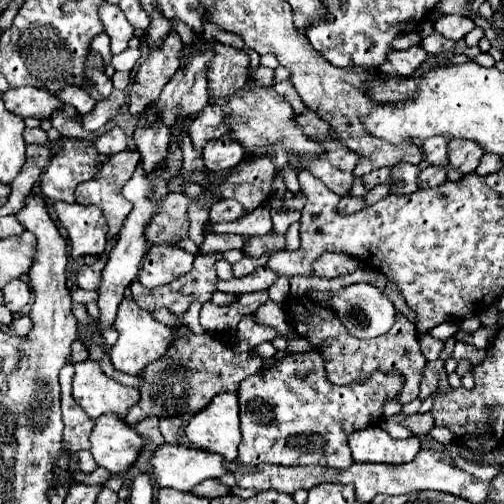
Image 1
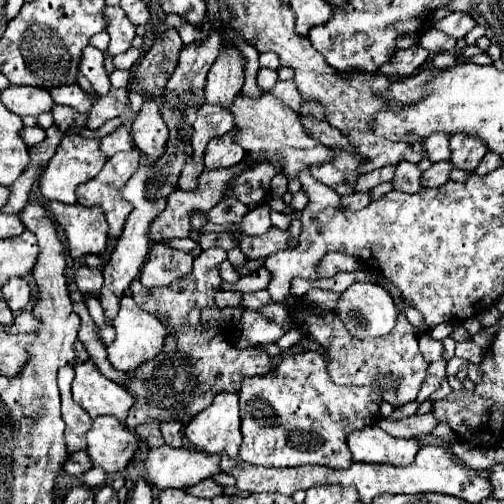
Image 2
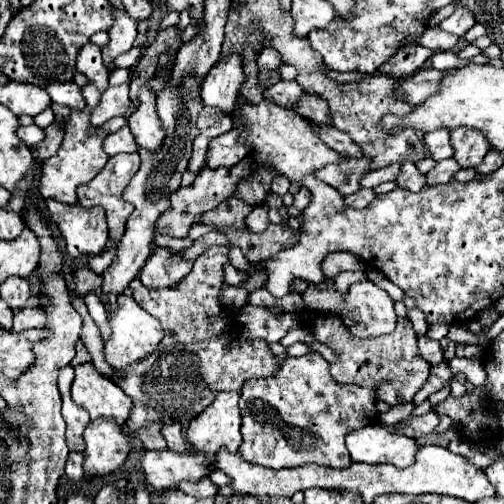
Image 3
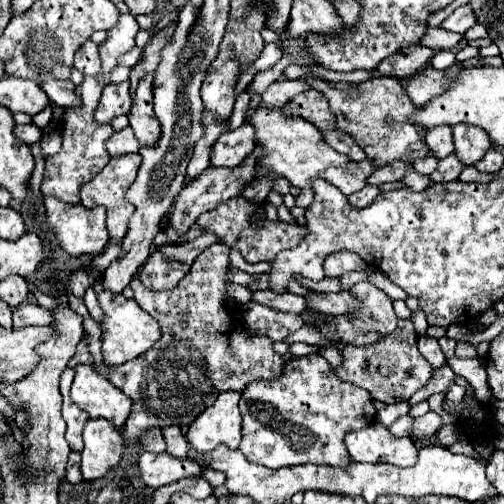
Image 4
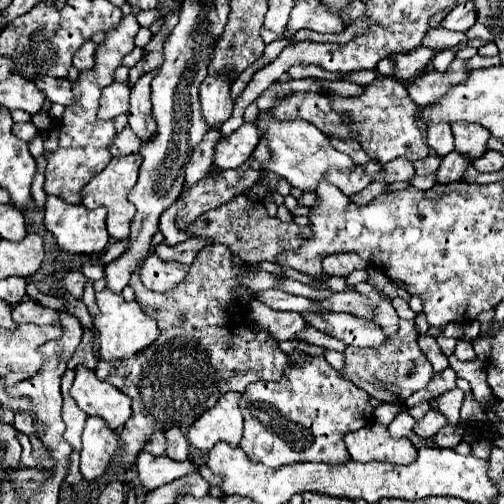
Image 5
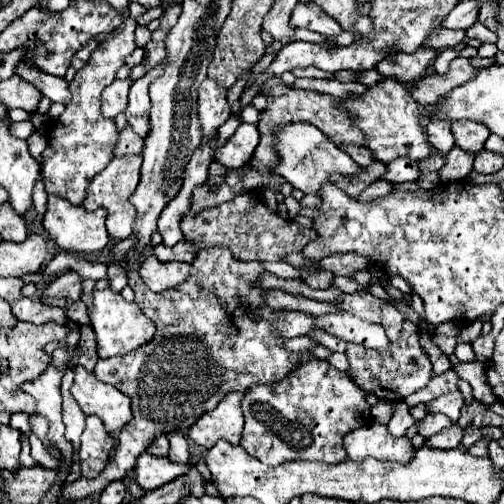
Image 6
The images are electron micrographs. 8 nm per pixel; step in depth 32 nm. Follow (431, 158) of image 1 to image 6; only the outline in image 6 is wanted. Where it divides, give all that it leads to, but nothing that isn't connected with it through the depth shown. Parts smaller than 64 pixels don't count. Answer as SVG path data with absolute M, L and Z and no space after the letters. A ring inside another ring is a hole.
M438 120L428 124L428 142L434 146L440 154L448 154L454 146L454 136L450 132L450 120Z

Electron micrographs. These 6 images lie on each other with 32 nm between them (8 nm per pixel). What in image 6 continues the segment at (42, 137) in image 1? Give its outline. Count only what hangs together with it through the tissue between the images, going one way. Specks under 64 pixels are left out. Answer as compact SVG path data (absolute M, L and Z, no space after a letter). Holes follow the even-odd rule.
M12 122L10 132L12 132L16 138L28 140L28 138L30 138L30 136L36 132L36 128L32 126L32 122Z

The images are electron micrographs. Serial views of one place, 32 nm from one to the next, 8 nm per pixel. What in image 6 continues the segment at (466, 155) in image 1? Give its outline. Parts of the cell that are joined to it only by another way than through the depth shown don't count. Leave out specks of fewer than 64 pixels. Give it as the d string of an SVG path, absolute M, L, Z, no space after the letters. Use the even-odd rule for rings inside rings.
M460 120L460 122L452 122L452 134L456 138L458 148L470 154L478 154L480 150L484 150L484 142L488 140L490 130L478 122Z

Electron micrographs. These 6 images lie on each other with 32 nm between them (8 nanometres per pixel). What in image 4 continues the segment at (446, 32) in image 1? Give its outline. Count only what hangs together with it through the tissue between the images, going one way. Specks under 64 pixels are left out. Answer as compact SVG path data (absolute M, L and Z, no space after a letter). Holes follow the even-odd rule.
M460 6L456 8L440 26L448 32L456 32L456 34L464 34L468 28L472 28L476 24L476 16L472 12L472 8L466 6Z

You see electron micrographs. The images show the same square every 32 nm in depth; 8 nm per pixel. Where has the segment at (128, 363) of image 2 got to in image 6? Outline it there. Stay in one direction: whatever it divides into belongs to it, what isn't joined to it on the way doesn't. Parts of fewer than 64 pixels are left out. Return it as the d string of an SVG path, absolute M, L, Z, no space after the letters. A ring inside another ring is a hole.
M106 288L102 292L94 290L94 308L88 308L88 314L92 320L92 328L96 332L100 358L124 356L140 346L148 344L148 340L152 340L152 336L156 334L156 326L152 324L152 320L148 320L148 316L144 316L144 312L140 310L140 306L136 302L126 302L122 298L122 294L112 292L110 288Z

